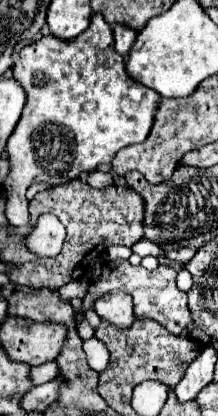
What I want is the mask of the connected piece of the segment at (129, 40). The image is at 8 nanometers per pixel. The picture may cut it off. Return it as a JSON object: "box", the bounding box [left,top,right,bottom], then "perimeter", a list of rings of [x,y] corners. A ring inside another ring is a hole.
{"box":[112,24,136,56],"perimeter":[[[116,24],[112,30],[114,30],[116,52],[122,54],[122,56],[126,56],[128,50],[130,50],[130,46],[132,46],[134,40],[136,40],[136,30],[134,30],[134,28],[128,28],[128,26],[124,26],[124,24]]]}

